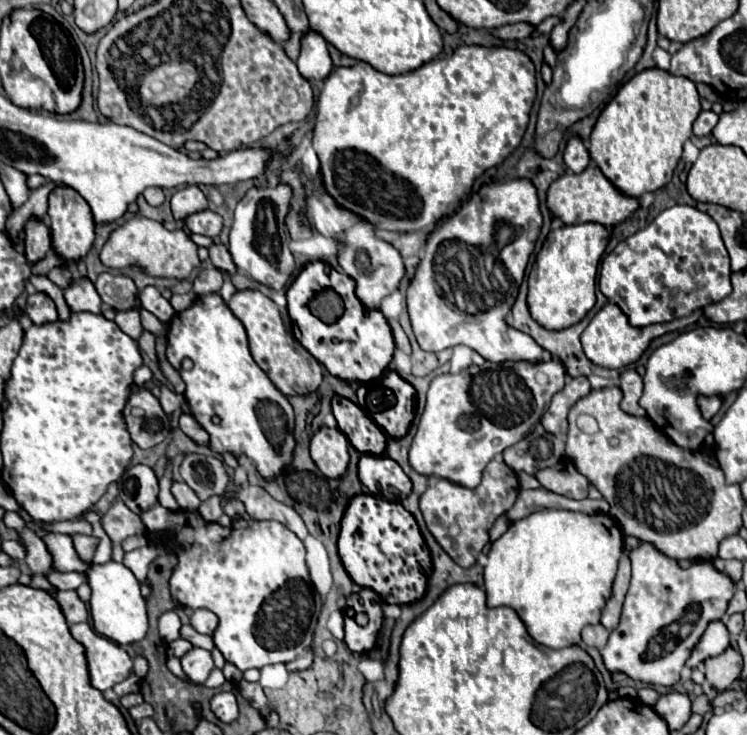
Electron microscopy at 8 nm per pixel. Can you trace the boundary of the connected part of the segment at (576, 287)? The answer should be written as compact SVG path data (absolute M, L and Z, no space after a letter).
M599 223L563 225L553 229L529 271L527 307L531 317L549 331L561 331L579 323L595 305L595 277L609 231Z

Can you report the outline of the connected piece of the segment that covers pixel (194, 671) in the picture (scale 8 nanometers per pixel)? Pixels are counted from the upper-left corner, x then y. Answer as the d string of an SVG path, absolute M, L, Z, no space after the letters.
M193 647L191 651L187 651L181 657L181 667L193 683L205 683L205 679L209 677L209 673L215 665L213 665L213 657L209 651Z

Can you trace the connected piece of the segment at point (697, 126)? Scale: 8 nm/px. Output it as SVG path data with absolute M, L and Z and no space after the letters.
M701 111L699 117L693 123L693 135L695 137L709 135L713 131L713 127L717 125L717 121L719 121L719 115L717 113L713 113L713 111Z

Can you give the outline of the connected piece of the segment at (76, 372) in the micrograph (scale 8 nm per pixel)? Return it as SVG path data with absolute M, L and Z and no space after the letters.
M79 311L79 313L71 313L69 321L61 321L57 319L55 323L43 323L43 325L31 325L25 335L23 335L23 345L19 349L17 359L11 365L11 375L5 381L5 401L7 407L3 411L3 429L1 429L1 455L3 455L3 469L1 469L1 481L9 487L9 491L13 493L13 497L17 499L17 503L37 521L65 521L65 519L75 519L79 517L83 511L89 511L91 507L95 507L95 503L103 497L103 493L107 491L109 483L113 483L115 479L119 479L125 471L125 467L131 461L133 455L133 443L131 437L127 433L125 427L125 419L123 419L123 407L131 395L131 387L133 387L133 373L143 365L143 357L139 351L139 345L135 339L131 339L129 335L125 335L115 321L105 319L101 313L89 313L89 311Z

